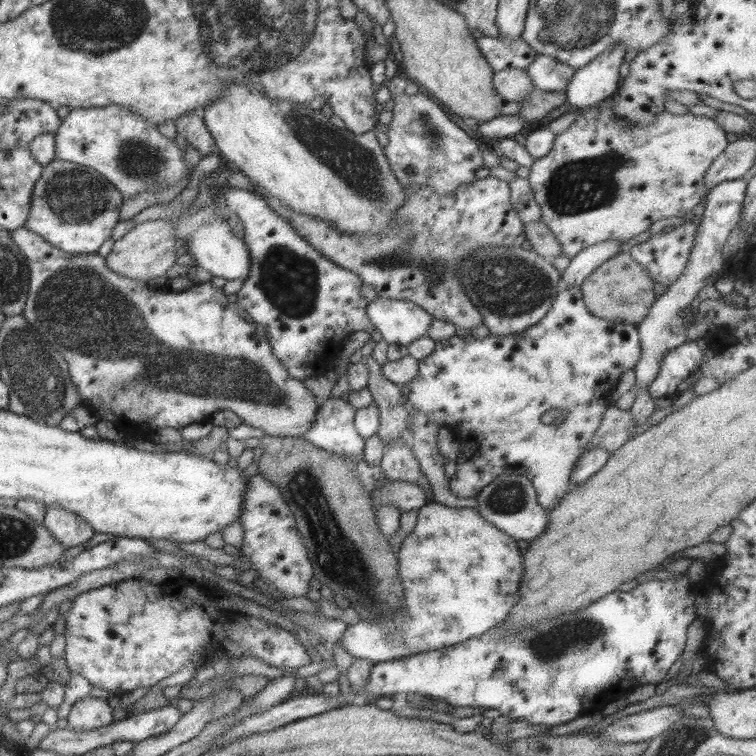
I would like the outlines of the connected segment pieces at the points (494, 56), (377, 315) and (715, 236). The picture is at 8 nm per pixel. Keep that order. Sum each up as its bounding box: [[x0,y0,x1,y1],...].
[[476,36,537,71],[365,296,433,346],[631,178,746,393]]

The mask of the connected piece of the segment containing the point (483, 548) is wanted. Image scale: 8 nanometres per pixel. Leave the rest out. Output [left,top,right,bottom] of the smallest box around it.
[333,501,523,663]

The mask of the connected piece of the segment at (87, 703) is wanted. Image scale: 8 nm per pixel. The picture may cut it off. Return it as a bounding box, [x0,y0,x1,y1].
[66,695,113,731]

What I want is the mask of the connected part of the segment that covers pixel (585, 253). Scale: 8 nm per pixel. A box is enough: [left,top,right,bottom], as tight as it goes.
[561,241,623,287]

